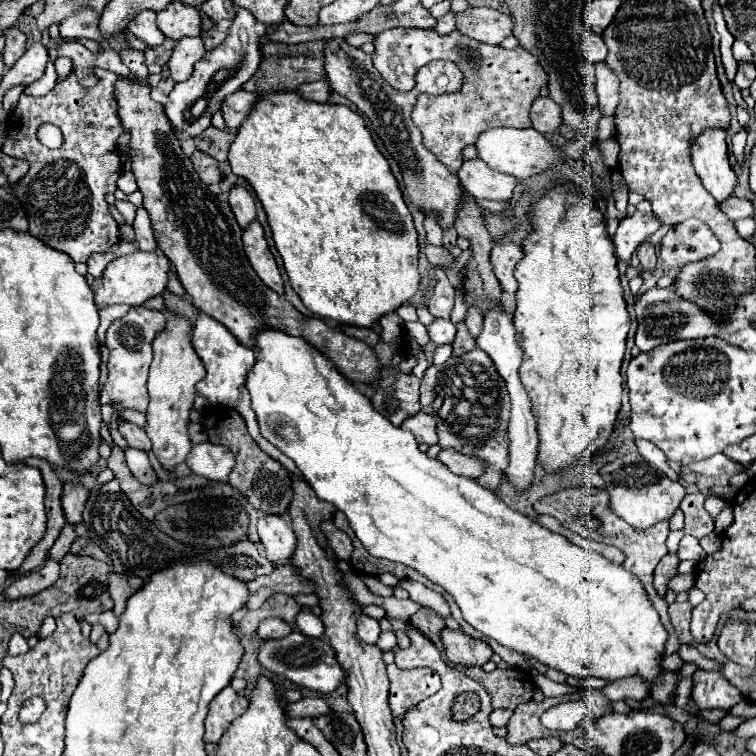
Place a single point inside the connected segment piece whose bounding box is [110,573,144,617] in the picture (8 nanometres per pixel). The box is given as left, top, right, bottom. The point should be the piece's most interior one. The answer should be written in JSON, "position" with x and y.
{"position":[121,587]}

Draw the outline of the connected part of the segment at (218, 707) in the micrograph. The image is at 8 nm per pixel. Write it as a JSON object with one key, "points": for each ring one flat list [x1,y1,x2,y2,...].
{"points":[[232,687,222,689,212,703,208,705,208,715,206,715,206,743,218,743,224,731,230,727,230,723,246,713,248,701,246,697,240,697]]}

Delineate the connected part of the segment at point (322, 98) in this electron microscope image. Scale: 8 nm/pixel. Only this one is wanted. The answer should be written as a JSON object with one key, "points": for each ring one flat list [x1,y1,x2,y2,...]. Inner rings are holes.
{"points":[[314,81,314,83,304,83,302,87,296,89,300,95,304,95,306,99,312,99,312,101,320,101,320,103,326,103,332,93,332,87,328,85,328,81]]}

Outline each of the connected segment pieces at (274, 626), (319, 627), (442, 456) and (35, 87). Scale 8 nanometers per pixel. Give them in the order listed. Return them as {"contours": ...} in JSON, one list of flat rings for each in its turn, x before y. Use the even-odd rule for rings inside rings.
{"contours":[[[276,617,264,619,258,627,258,635,262,639,278,639,278,637,286,637,290,633,292,633,292,625,284,619,276,619]],[[302,607,302,611,296,617,296,627,300,633,308,635,308,637,322,637,324,635,324,623,312,615,312,611,308,607]],[[442,449,436,457,438,461,442,461,450,471,454,471,456,475,464,475,464,477,480,477,482,471,484,471,484,465,478,461,478,459,472,459,472,457,466,457,466,455,460,455,458,451,454,449]],[[49,58,48,60,49,61,46,65,43,77,29,84,24,90,25,94,32,96,42,96,54,88,57,80,57,74,51,59]]]}

